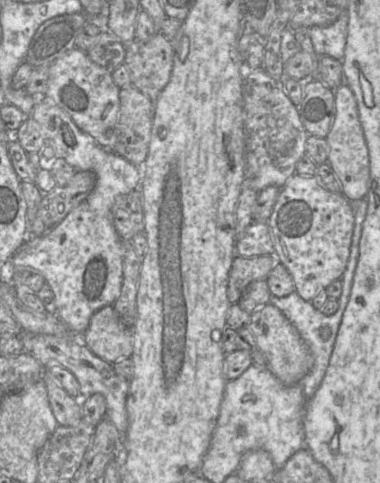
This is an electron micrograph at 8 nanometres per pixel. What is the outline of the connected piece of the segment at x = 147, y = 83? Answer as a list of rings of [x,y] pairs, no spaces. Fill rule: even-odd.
[[[157,32],[147,42],[140,42],[135,39],[125,45],[124,64],[129,70],[132,85],[154,103],[170,80],[173,58],[174,48],[172,43],[161,32]]]

